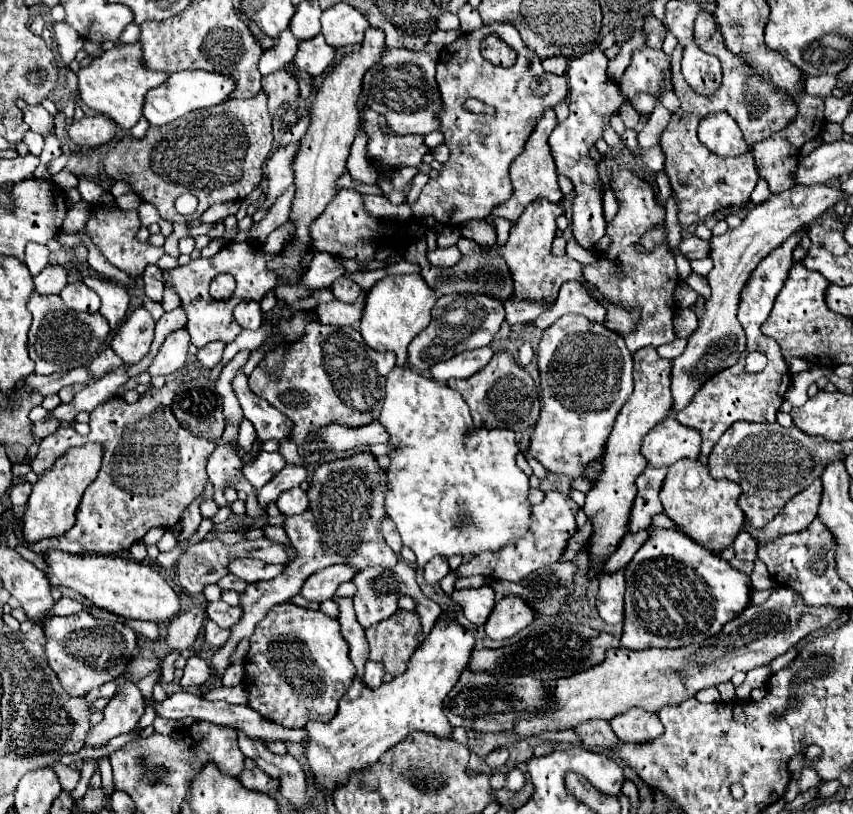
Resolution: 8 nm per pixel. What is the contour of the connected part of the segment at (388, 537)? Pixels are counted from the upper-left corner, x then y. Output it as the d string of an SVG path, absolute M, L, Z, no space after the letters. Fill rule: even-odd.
M386 516L384 520L382 520L382 536L384 536L384 540L386 540L386 544L390 544L392 548L394 548L394 552L396 554L400 554L400 548L402 548L402 542L400 542L400 538L398 538L398 532L396 532L396 526L394 526L394 522Z

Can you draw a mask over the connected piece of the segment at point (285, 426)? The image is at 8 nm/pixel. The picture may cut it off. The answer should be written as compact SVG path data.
M238 372L234 382L232 382L234 394L240 400L240 406L244 410L244 418L248 418L254 428L258 438L264 440L282 440L290 438L292 434L292 422L288 416L284 416L280 410L270 406L264 398L256 396L250 386L248 386L248 376L244 372Z

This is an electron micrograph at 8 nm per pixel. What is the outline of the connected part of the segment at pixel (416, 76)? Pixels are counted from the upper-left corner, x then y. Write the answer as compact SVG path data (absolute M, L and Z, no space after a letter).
M428 44L420 52L386 48L382 60L366 72L362 90L366 94L366 104L370 104L372 110L376 110L388 120L388 128L392 132L428 134L440 130L440 120L436 116L438 112L442 112L444 104L434 78L436 62L438 62L438 48L434 44Z

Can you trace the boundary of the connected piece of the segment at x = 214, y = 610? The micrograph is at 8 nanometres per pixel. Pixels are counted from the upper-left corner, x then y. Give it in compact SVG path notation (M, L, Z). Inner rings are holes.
M222 600L210 602L206 612L208 612L208 618L214 620L220 628L232 628L242 618L242 610L238 606L228 606Z

